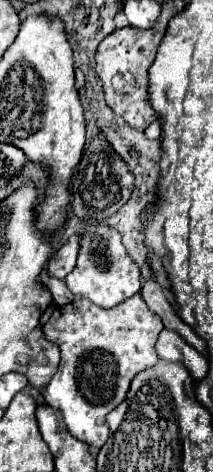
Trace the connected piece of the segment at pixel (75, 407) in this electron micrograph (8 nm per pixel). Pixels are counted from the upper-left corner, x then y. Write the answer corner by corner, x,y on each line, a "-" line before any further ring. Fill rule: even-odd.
140,294
124,300
124,304
118,304
114,308
100,308
90,300
72,300
66,306
58,306
50,320
44,324
42,332
46,336
48,342
56,344
60,348
60,366
56,370
56,374
52,376
52,380
42,388
42,396
46,400
48,406
56,408
62,412
64,424
68,428
68,432
86,442
92,448
102,448
108,440
108,422
106,422
106,414
116,408
116,404
120,404
120,400
124,400
128,388
130,388
130,380
136,376
136,372
156,364
158,354
154,350
156,338
162,330
162,320
160,316
156,316
156,312
152,312
144,298

